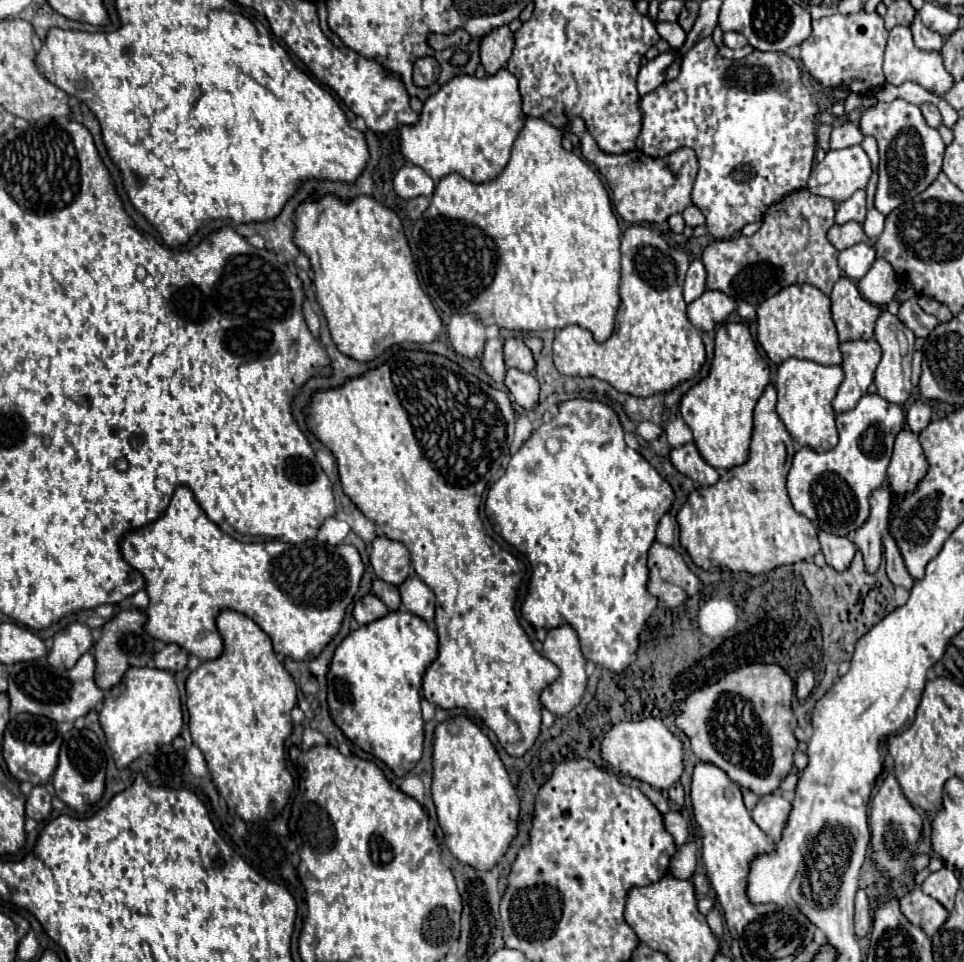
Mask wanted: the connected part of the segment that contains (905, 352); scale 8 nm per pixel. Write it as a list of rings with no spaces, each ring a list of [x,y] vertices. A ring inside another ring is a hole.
[[[883,309],[879,313],[879,319],[875,321],[875,341],[881,345],[881,361],[877,365],[877,371],[875,371],[875,387],[877,387],[877,393],[887,399],[889,403],[895,403],[895,405],[903,405],[909,395],[911,395],[911,357],[913,357],[913,343],[915,343],[915,335],[911,329],[907,329],[903,323],[899,323],[899,319],[895,315],[891,315],[887,309]]]

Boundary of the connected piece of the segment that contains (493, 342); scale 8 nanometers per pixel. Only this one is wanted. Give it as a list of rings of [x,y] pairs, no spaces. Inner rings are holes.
[[[487,339],[481,355],[481,365],[493,381],[503,383],[505,377],[505,361],[503,361],[503,343],[499,339]]]

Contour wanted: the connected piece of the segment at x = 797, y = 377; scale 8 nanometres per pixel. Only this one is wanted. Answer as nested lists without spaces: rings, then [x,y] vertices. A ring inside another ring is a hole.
[[[787,359],[777,371],[777,413],[787,431],[799,445],[807,445],[815,451],[829,451],[837,445],[835,411],[831,399],[843,381],[843,369],[839,365],[819,365],[809,359]]]

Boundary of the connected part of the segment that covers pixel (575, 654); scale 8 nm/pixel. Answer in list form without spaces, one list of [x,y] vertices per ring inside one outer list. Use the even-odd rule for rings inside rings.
[[[569,623],[553,627],[553,629],[547,629],[547,637],[543,641],[541,655],[545,659],[553,661],[559,667],[559,677],[555,679],[555,683],[551,683],[549,687],[545,687],[541,691],[541,705],[547,707],[553,715],[567,715],[581,701],[581,695],[583,695],[585,685],[587,685],[585,657],[583,657],[581,649],[579,649],[579,639],[577,639],[575,629]]]

